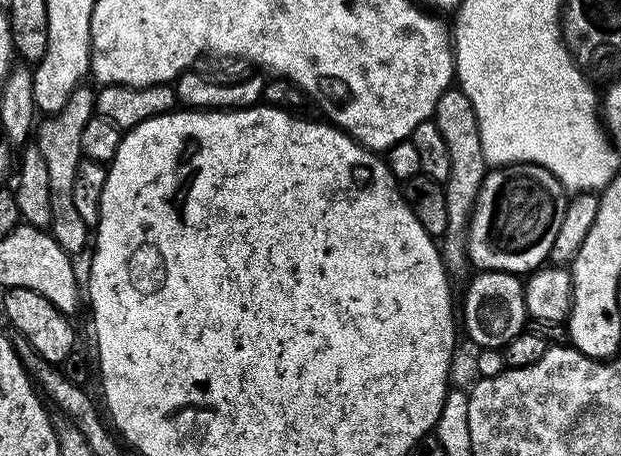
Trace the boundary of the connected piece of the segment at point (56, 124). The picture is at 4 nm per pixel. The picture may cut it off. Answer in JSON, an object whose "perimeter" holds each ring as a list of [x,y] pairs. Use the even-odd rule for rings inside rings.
{"perimeter":[[[82,85],[75,89],[75,93],[71,93],[67,105],[63,105],[61,111],[52,117],[42,118],[35,131],[35,146],[39,149],[39,153],[43,153],[43,161],[47,161],[47,177],[51,181],[51,221],[48,226],[51,228],[53,239],[72,257],[77,257],[77,254],[85,246],[88,248],[91,243],[90,224],[85,223],[83,217],[79,217],[71,198],[71,189],[75,182],[75,168],[79,166],[79,161],[83,157],[81,154],[83,125],[87,125],[87,121],[94,113],[94,88]]]}

